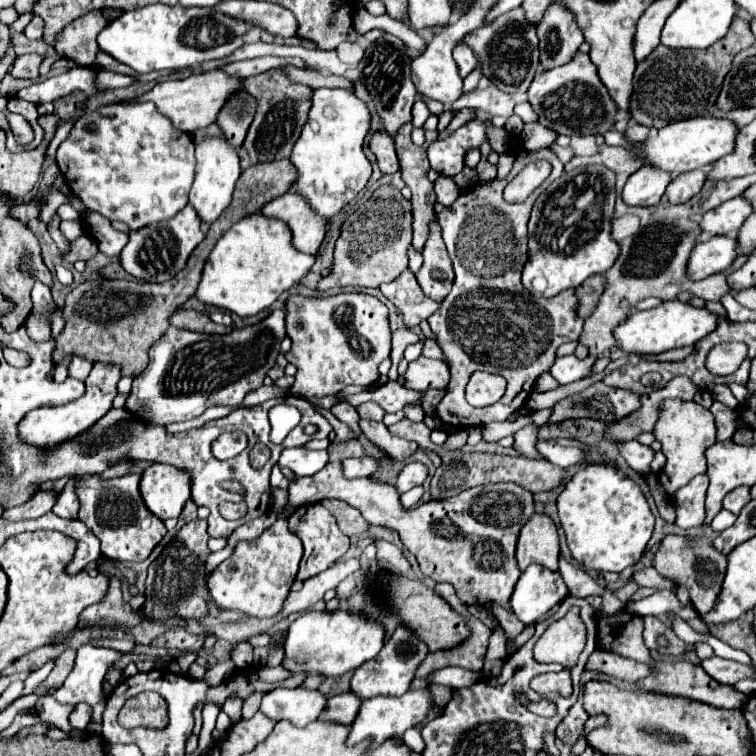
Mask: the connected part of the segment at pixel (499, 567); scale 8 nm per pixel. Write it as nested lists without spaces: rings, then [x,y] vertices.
[[[330,461],[322,471],[310,477],[299,477],[296,481],[290,481],[290,499],[288,505],[304,505],[304,503],[316,503],[318,499],[342,499],[356,507],[362,517],[372,525],[386,525],[398,531],[402,545],[418,559],[420,569],[426,577],[432,577],[434,581],[446,581],[454,585],[456,595],[460,601],[468,605],[484,605],[488,601],[496,601],[502,607],[508,609],[510,591],[514,591],[514,583],[518,581],[520,569],[514,557],[516,551],[516,539],[518,531],[522,529],[522,523],[530,519],[534,513],[534,499],[532,493],[524,487],[518,487],[516,483],[488,483],[482,487],[472,487],[470,491],[462,491],[462,495],[456,495],[454,499],[442,501],[442,503],[422,503],[416,509],[404,509],[398,497],[396,487],[384,483],[384,481],[372,481],[370,477],[358,477],[348,479],[342,473],[340,461]]]

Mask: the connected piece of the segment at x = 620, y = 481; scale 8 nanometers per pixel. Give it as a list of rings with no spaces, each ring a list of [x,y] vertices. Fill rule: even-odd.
[[[586,463],[558,495],[558,515],[572,557],[596,571],[624,571],[636,565],[652,537],[654,515],[642,489],[610,463]]]

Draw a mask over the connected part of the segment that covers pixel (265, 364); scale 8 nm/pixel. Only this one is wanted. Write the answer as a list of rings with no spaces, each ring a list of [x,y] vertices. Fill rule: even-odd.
[[[272,311],[272,315],[258,325],[234,329],[230,335],[208,335],[168,327],[162,339],[150,347],[150,363],[138,379],[134,379],[126,409],[152,423],[168,425],[194,419],[212,405],[236,407],[246,393],[262,385],[266,373],[276,365],[284,337],[284,311]]]

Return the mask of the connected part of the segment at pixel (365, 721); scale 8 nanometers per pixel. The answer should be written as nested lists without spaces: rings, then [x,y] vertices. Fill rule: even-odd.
[[[430,687],[426,689],[408,689],[404,695],[400,697],[392,697],[392,695],[378,695],[374,699],[366,699],[360,707],[360,713],[356,717],[356,721],[352,723],[352,731],[348,735],[348,745],[360,743],[368,737],[372,737],[372,747],[378,747],[380,743],[384,743],[390,737],[402,737],[402,733],[410,727],[420,725],[428,711],[434,707],[434,699],[430,693]]]

